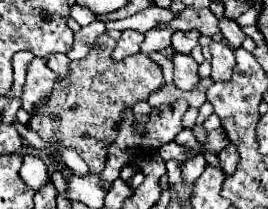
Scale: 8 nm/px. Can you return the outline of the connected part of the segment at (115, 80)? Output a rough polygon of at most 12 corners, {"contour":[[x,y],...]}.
{"contour":[[100,35],[28,129],[92,173],[124,103],[162,87],[144,53],[112,61]]}

